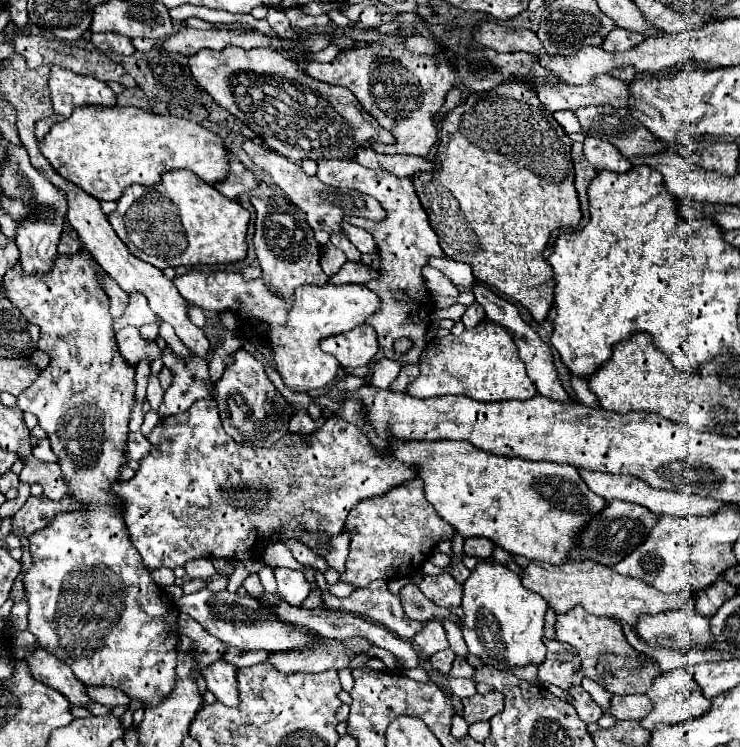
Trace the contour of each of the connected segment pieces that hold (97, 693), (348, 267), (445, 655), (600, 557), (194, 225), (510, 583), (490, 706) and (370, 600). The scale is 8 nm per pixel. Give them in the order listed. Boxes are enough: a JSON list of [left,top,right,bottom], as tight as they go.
[[88,686,130,706],[330,262,378,284],[430,648,456,674],[568,500,656,566],[108,170,248,270],[462,562,548,670],[462,690,504,724],[324,580,422,640]]

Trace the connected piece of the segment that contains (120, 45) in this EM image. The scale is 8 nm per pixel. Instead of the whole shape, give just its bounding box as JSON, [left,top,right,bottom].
[92,34,136,56]

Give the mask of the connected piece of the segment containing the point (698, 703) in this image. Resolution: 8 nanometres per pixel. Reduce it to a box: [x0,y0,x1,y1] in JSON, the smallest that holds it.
[640,668,710,730]

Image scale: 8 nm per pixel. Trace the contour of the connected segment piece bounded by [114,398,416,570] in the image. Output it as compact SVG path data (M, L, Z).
M208 398L208 400L198 400L196 404L192 404L186 412L178 414L178 416L168 416L164 418L150 434L148 434L148 440L152 444L152 450L150 454L140 460L140 468L136 472L136 476L128 482L116 482L114 484L114 494L120 496L126 504L126 514L124 514L124 522L128 526L128 532L130 532L130 540L132 544L136 546L136 550L140 552L142 556L142 562L150 568L150 570L156 570L156 568L178 568L178 566L184 566L188 560L194 560L194 558L226 558L226 560L234 560L234 562L246 562L246 560L258 560L262 556L262 552L266 550L268 544L276 544L276 542L290 542L290 540L298 540L302 542L304 546L308 546L314 554L318 556L326 556L332 548L330 548L330 540L334 536L338 536L342 530L344 530L344 524L346 524L346 516L348 512L354 508L354 504L362 498L370 498L370 496L378 496L382 492L388 492L390 488L394 488L394 484L402 484L410 478L416 478L416 470L412 466L406 466L398 460L394 460L394 456L390 458L382 458L376 454L376 450L370 446L368 438L350 422L342 420L340 416L332 416L326 420L326 424L316 430L314 434L286 434L284 438L280 438L274 446L270 448L246 448L244 444L238 444L234 442L222 428L222 422L220 422L220 414L218 414L218 404L214 398Z

